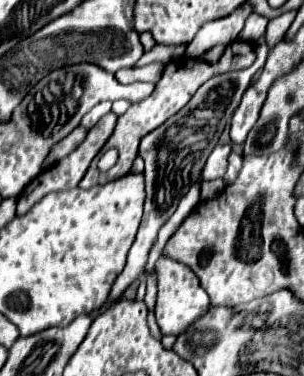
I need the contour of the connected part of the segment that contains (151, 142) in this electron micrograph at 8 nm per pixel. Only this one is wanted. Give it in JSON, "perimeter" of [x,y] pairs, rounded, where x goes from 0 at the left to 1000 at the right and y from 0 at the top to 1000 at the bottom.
{"perimeter":[[[852,101],[845,117],[845,160],[826,181],[806,181],[793,191],[740,191],[740,197],[714,197],[694,213],[681,213],[648,250],[576,303],[563,309],[536,335],[523,335],[516,346],[490,351],[457,388],[457,415],[477,426],[477,559],[470,559],[470,585],[451,617],[451,633],[424,665],[418,681],[418,702],[398,723],[398,734],[385,734],[385,745],[372,750],[372,766],[359,777],[352,809],[385,803],[405,777],[477,729],[477,707],[484,707],[484,686],[490,686],[490,665],[503,660],[510,638],[516,638],[516,617],[523,606],[563,580],[563,569],[576,564],[589,532],[615,516],[615,505],[655,484],[661,473],[661,452],[674,441],[674,426],[688,420],[688,410],[701,404],[701,394],[720,378],[720,362],[740,340],[747,314],[760,309],[760,298],[780,287],[780,277],[793,271],[799,245],[813,239],[826,207],[839,202],[845,186],[865,181],[872,160],[878,160],[878,117],[872,101]]]}

